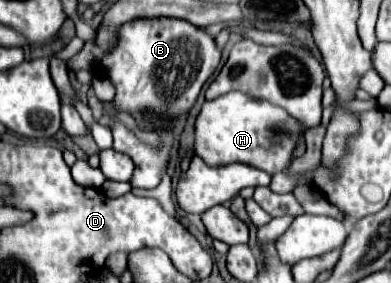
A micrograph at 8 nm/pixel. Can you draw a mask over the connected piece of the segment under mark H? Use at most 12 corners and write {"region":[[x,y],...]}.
{"region":[[265,100],[205,102],[195,154],[269,174],[291,162],[301,124]]}

